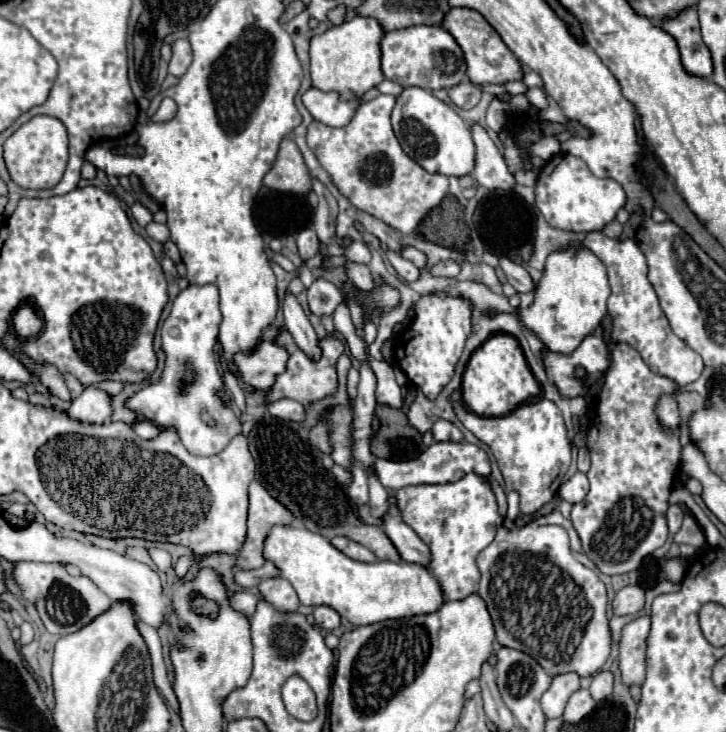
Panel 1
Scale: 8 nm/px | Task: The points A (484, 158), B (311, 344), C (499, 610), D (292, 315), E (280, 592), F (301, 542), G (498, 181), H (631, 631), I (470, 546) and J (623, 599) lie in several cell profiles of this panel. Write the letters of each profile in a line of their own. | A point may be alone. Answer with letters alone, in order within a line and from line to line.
A G
B D
C
E
F
H
I
J

